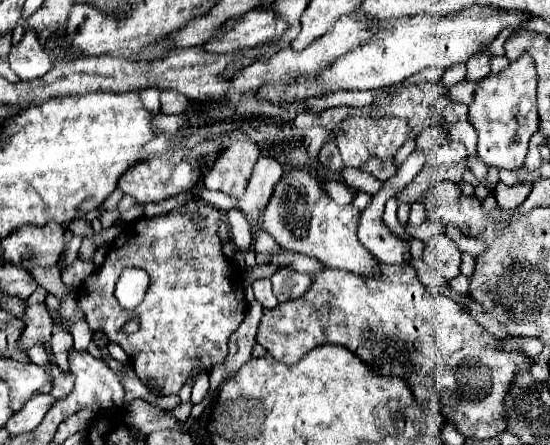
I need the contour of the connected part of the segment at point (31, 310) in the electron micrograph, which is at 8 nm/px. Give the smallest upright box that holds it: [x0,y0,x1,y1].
[22,287,50,349]

